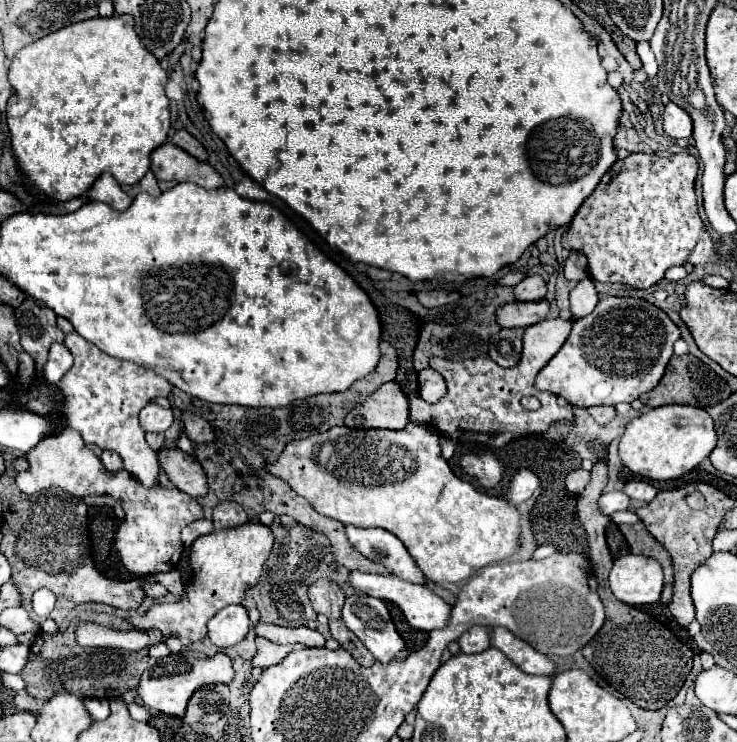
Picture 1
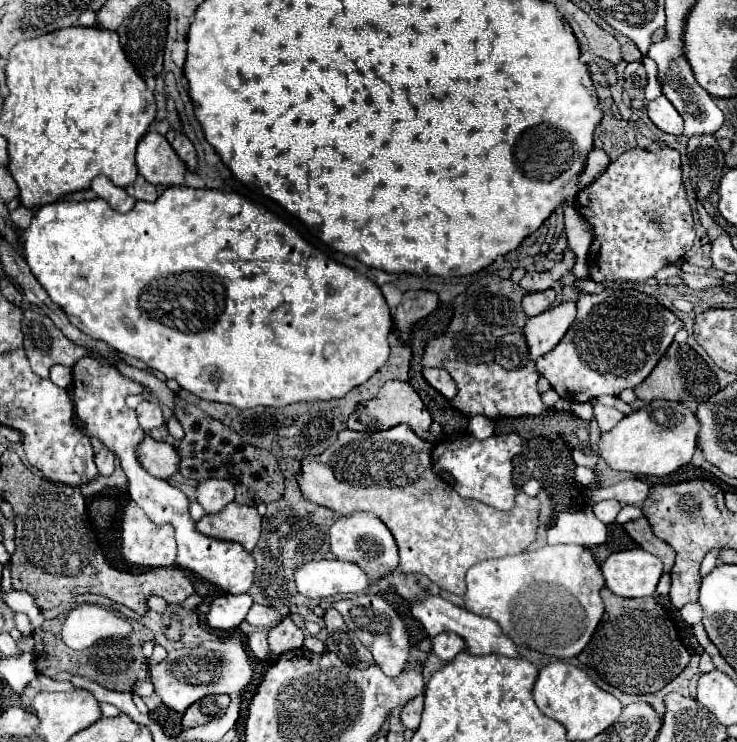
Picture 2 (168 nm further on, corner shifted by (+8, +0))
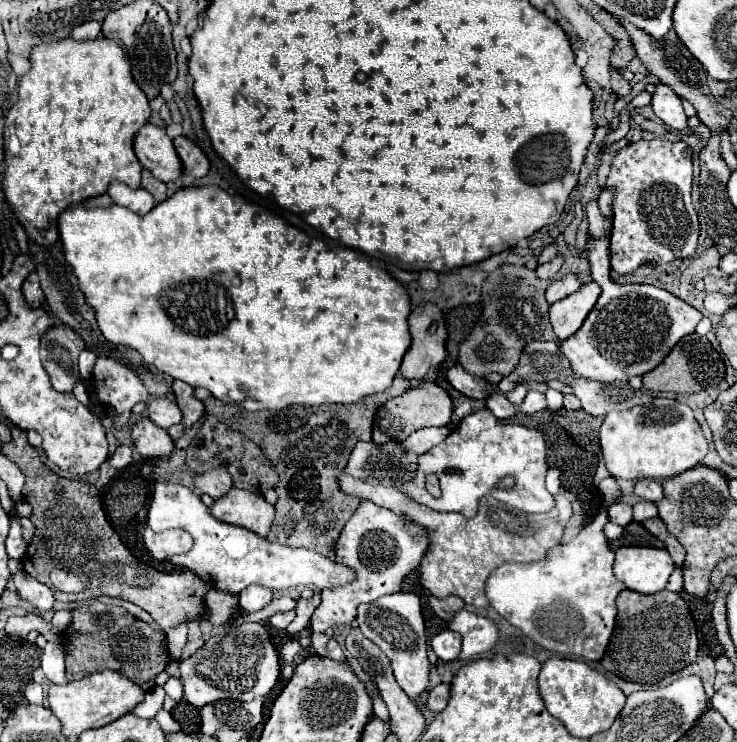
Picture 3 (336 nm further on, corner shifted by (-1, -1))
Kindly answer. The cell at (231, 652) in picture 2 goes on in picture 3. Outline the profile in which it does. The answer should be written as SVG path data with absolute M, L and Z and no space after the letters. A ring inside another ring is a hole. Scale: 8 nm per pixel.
M245 622L241 626L229 626L225 634L211 636L193 656L179 660L181 684L185 688L185 700L203 708L215 700L253 700L267 696L279 678L279 656L271 644L267 626L263 622Z

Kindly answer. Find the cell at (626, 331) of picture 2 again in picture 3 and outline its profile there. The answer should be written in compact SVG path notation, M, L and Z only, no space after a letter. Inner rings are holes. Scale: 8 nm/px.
M587 236L587 240L591 278L599 284L601 296L583 326L571 338L561 342L559 348L569 360L573 374L579 378L597 380L601 384L629 382L633 376L643 376L655 370L671 348L695 330L703 314L663 288L647 284L619 286L609 276L609 236Z

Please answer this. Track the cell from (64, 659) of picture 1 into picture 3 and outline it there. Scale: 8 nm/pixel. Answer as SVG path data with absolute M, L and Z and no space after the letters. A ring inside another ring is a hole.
M89 604L83 608L75 608L71 612L71 618L71 624L63 632L65 668L69 674L93 674L101 670L115 670L127 676L137 686L141 686L145 692L155 686L155 676L163 672L169 662L169 652L161 644L165 640L163 630L157 630L155 626L133 618L125 608L105 604ZM95 612L111 612L115 618L115 630L95 630Z

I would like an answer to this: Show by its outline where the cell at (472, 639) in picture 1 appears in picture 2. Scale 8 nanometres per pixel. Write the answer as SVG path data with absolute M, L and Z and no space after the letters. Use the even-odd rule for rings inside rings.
M442 633L438 637L432 637L432 653L442 661L452 661L464 649L466 643L456 633Z

